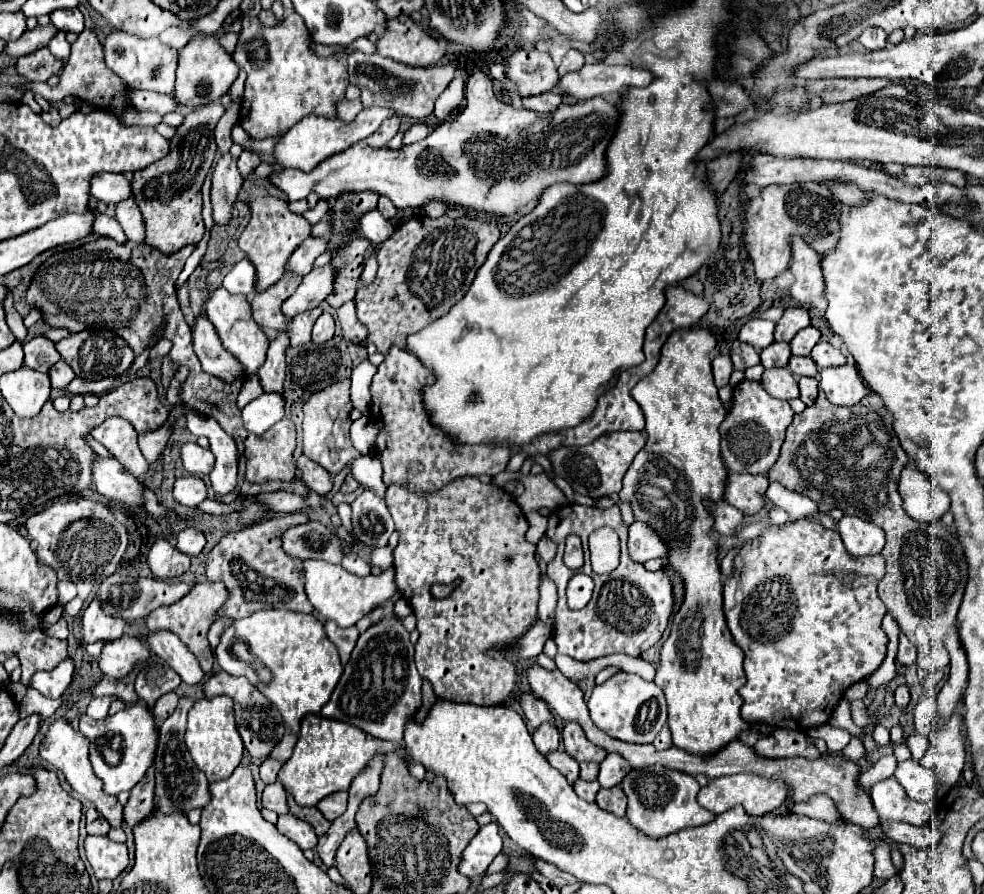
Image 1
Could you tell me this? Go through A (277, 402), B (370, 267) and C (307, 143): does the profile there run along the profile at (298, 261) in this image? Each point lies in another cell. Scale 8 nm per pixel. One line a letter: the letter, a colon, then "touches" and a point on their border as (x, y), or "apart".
A: apart
B: apart
C: apart

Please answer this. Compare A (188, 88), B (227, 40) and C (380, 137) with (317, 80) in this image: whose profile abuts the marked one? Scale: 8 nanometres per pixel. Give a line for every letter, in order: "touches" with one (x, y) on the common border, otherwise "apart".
A: touches (235, 60)
B: touches (236, 44)
C: apart

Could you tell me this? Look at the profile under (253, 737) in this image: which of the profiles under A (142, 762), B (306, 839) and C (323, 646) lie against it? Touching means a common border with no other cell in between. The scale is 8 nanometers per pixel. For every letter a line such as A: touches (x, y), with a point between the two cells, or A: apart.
A: apart
B: apart
C: touches (260, 692)

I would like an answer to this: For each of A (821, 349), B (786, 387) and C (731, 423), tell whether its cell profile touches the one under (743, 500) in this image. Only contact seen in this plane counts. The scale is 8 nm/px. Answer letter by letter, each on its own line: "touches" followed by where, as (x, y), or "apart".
A: apart
B: apart
C: touches (749, 473)

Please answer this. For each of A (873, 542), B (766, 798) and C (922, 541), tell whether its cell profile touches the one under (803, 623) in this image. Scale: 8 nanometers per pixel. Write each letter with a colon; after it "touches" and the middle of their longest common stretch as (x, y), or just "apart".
A: touches (850, 553)
B: apart
C: touches (879, 582)

